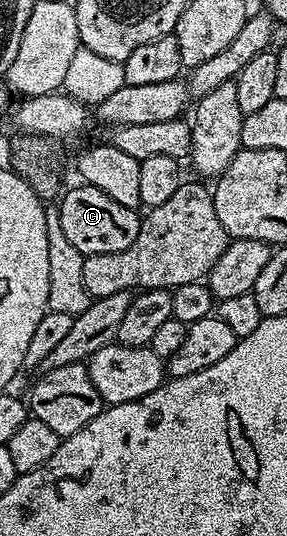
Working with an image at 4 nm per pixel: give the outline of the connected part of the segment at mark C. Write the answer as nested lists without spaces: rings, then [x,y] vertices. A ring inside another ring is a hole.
[[[88,185],[76,186],[69,192],[66,190],[59,199],[63,237],[67,237],[67,241],[71,241],[83,256],[119,253],[119,249],[127,249],[127,245],[139,237],[142,216],[134,208],[111,201],[111,197],[99,189]]]

